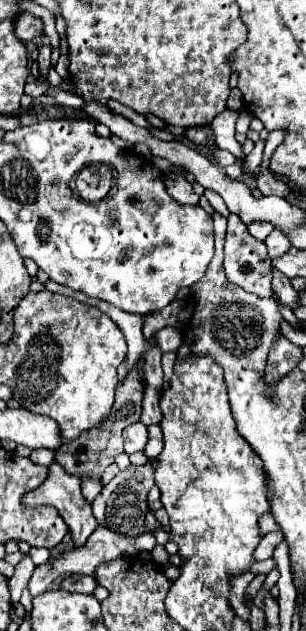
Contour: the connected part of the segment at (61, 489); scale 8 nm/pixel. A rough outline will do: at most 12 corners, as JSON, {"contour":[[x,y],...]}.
{"contour":[[55,461],[49,477],[23,503],[55,507],[85,545],[97,529],[81,479]]}

